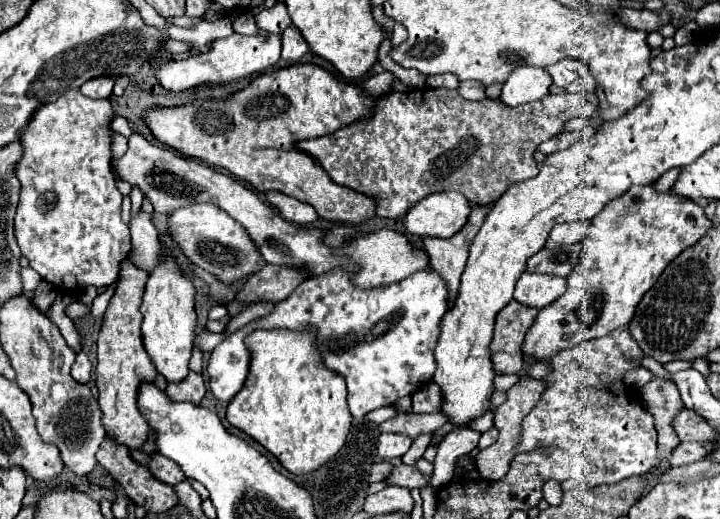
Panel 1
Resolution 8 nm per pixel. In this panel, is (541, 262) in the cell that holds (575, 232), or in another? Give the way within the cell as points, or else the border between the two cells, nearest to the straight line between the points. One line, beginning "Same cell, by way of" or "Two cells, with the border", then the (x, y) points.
Two cells, with the border (545, 247), (556, 248), (562, 245), (573, 245), (582, 242)

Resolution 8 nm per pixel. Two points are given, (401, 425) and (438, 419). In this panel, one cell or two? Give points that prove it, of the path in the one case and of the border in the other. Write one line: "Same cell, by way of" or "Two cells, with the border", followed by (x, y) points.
Same cell, by way of (401, 422)

